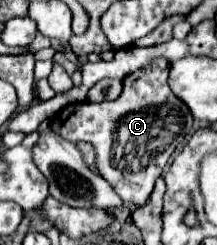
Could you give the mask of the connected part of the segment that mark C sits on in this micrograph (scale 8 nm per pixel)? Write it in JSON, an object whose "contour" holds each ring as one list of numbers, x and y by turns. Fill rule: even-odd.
{"contour":[[157,58,157,60,141,66,137,72,129,74,123,80,123,92,117,100,101,102,101,104,85,102,85,100,75,102,75,104,65,106,51,120,51,130,57,132,61,138,65,138,69,142,85,141,95,144,101,176,113,186,113,190,121,196,123,202,131,202,135,206,143,206,149,200,155,180,163,172,169,156,173,154,177,144,183,140,185,132,189,132,193,126,191,110,187,108,187,104,183,100,179,100,171,92,169,84,167,84,167,76,169,76,169,60]]}

